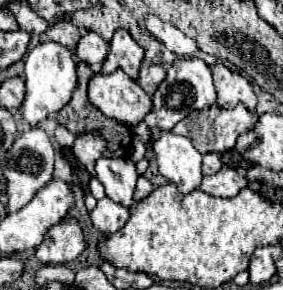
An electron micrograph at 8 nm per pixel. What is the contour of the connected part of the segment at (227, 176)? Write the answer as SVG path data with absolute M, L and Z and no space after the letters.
M224 167L218 173L204 177L200 191L206 191L216 197L234 197L234 195L238 195L240 189L244 189L248 185L250 185L250 181L246 177L240 177L236 173L236 169Z

